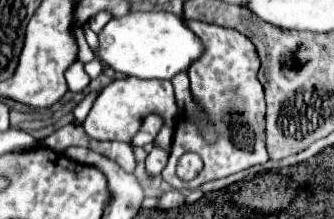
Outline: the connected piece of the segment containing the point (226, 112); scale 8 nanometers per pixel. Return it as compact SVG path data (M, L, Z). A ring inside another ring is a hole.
M187 19L185 25L189 25L189 29L193 29L193 33L197 33L197 37L201 37L205 45L205 53L197 61L193 61L193 65L187 69L187 75L191 81L191 95L195 103L213 121L213 127L217 131L217 141L213 145L207 143L201 131L197 129L195 121L181 115L177 117L169 163L161 171L163 181L167 181L173 189L197 189L201 183L221 179L269 161L267 147L263 147L263 85L257 79L261 61L253 41L249 41L249 37L241 35L239 31L219 25L209 25L203 21ZM243 125L247 127L247 135L237 133ZM189 151L195 151L203 159L203 169L195 179L181 181L175 173L175 167L179 157Z

